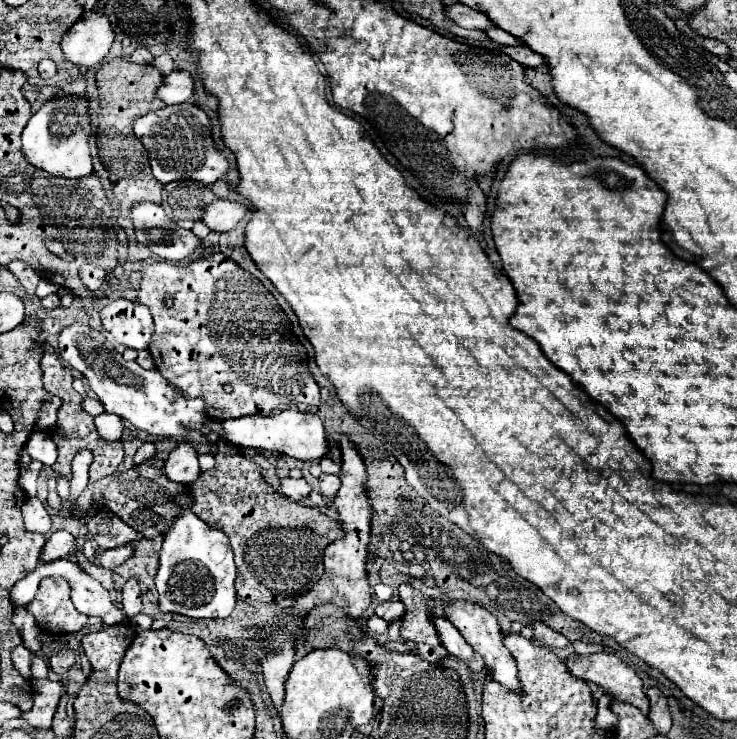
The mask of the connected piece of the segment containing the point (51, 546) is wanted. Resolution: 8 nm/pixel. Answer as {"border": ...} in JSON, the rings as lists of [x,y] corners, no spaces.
{"border":[[[57,530],[51,534],[47,544],[43,546],[41,560],[47,562],[47,560],[65,558],[69,552],[73,552],[73,548],[75,548],[75,538],[67,530]]]}

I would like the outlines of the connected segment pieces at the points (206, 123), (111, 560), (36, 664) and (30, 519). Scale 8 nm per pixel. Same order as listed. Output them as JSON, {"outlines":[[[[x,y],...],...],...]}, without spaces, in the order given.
{"outlines":[[[[191,102],[165,106],[163,110],[155,110],[139,118],[133,126],[133,132],[145,144],[149,152],[151,172],[153,176],[167,184],[173,180],[199,180],[203,184],[215,184],[229,170],[227,156],[217,148],[211,136],[211,118]]],[[[125,544],[125,546],[119,546],[119,548],[111,548],[111,550],[105,550],[103,554],[95,554],[93,564],[105,566],[105,568],[117,568],[125,560],[129,560],[133,556],[133,552],[135,552],[135,546],[133,544]]],[[[35,656],[35,658],[33,658],[31,672],[33,672],[33,678],[35,678],[35,680],[43,680],[43,678],[47,678],[47,676],[49,676],[49,668],[47,668],[47,662],[45,662],[45,658],[41,658],[41,656]]],[[[27,498],[23,504],[23,522],[29,532],[39,532],[43,536],[49,532],[51,516],[39,498]]]]}

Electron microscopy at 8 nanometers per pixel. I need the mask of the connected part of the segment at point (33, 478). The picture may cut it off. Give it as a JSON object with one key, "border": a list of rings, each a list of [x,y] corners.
{"border":[[[33,460],[29,472],[21,472],[21,476],[19,476],[19,486],[27,496],[37,496],[37,472],[41,470],[41,466],[43,464]]]}

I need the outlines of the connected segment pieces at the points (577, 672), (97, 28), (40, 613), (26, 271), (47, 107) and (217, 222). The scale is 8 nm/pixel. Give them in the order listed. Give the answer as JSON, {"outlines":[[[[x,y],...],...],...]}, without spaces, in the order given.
{"outlines":[[[[591,654],[567,658],[567,668],[573,676],[597,684],[613,702],[629,702],[637,706],[645,716],[649,714],[649,700],[643,690],[641,678],[613,654]]],[[[83,12],[83,16],[63,36],[63,54],[69,62],[81,68],[91,68],[101,64],[107,56],[113,38],[115,32],[105,12]]],[[[63,577],[43,578],[27,612],[45,634],[75,634],[87,624],[87,616],[77,612],[71,604],[69,584]]],[[[11,262],[9,266],[9,272],[13,276],[17,276],[17,280],[21,282],[21,286],[25,288],[25,292],[35,292],[37,284],[39,284],[39,274],[29,266],[29,264],[23,264],[23,262]]],[[[61,94],[49,98],[27,122],[23,128],[23,156],[35,168],[49,172],[51,176],[63,178],[81,178],[93,172],[91,166],[91,116],[89,116],[89,100],[85,96]]],[[[215,200],[207,206],[203,222],[215,232],[229,232],[233,230],[241,218],[249,212],[245,204],[231,202],[231,200]]]]}

